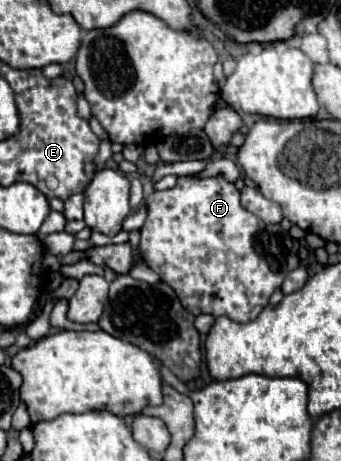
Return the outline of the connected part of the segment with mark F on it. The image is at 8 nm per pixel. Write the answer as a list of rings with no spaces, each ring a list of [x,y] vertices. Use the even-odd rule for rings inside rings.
[[[183,175],[177,177],[177,185],[173,189],[165,189],[165,191],[153,191],[151,195],[147,195],[145,199],[145,207],[147,207],[147,219],[145,225],[139,229],[141,231],[141,243],[139,243],[139,253],[145,259],[145,263],[161,277],[163,283],[167,283],[175,295],[179,297],[179,301],[183,303],[183,307],[193,313],[193,315],[201,315],[201,313],[209,313],[213,317],[221,317],[227,315],[231,321],[235,323],[247,323],[257,319],[257,315],[267,307],[269,297],[275,289],[281,287],[283,279],[287,277],[289,271],[293,271],[299,265],[299,241],[293,239],[291,235],[287,235],[281,225],[267,225],[263,219],[259,219],[257,215],[253,215],[251,211],[247,211],[241,205],[241,193],[239,189],[229,183],[223,175],[215,175],[215,177],[191,177],[191,175]]]

